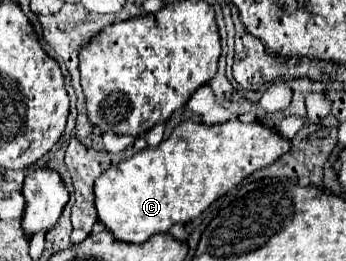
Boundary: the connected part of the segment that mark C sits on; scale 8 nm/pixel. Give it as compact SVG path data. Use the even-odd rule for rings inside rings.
M229 119L223 125L185 121L155 149L147 147L95 181L95 209L99 221L117 241L143 243L153 233L165 233L175 223L199 217L215 199L231 191L253 171L273 163L289 151L289 141L263 123Z

